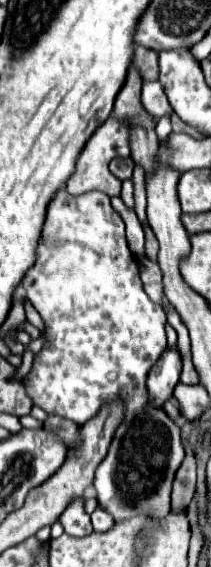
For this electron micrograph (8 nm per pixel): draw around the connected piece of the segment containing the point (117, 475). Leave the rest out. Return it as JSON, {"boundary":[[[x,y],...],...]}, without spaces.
{"boundary":[[[60,188],[56,198],[50,200],[46,210],[44,230],[36,248],[36,262],[24,274],[22,286],[28,300],[44,320],[44,348],[34,354],[32,370],[24,378],[26,394],[32,404],[70,418],[78,426],[88,422],[100,406],[118,396],[126,402],[126,418],[118,426],[106,458],[96,468],[94,488],[98,492],[98,504],[108,510],[114,520],[122,520],[136,514],[148,514],[152,518],[164,518],[170,512],[170,490],[176,470],[184,460],[184,448],[180,444],[180,428],[166,416],[162,408],[148,404],[146,376],[148,370],[166,350],[166,314],[162,306],[156,306],[142,290],[138,262],[128,248],[124,222],[110,206],[110,196],[104,192],[88,192],[72,196],[66,188]]]}

